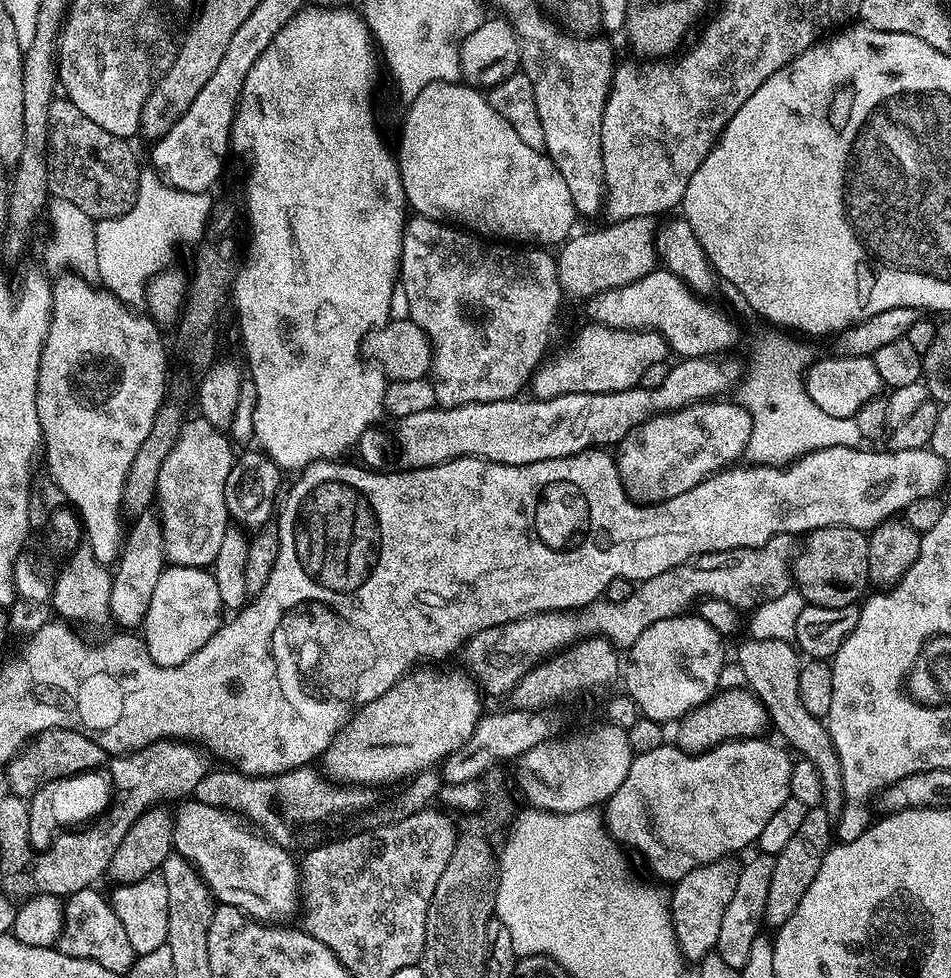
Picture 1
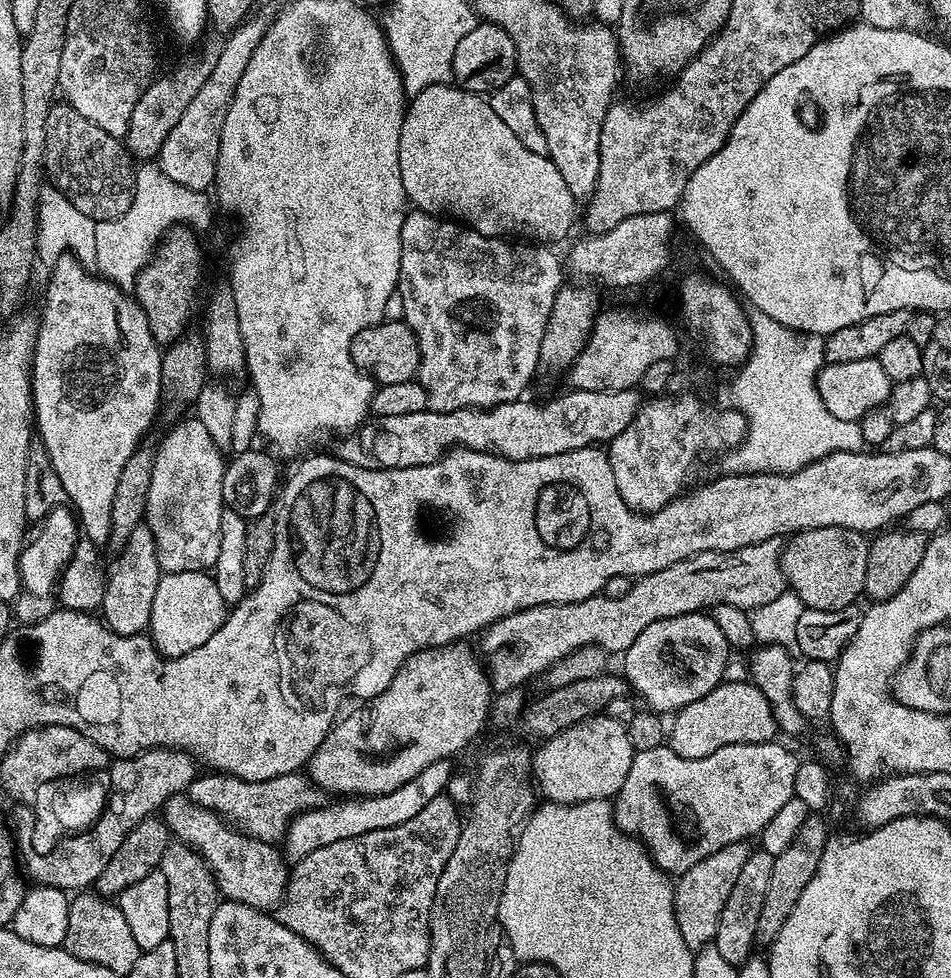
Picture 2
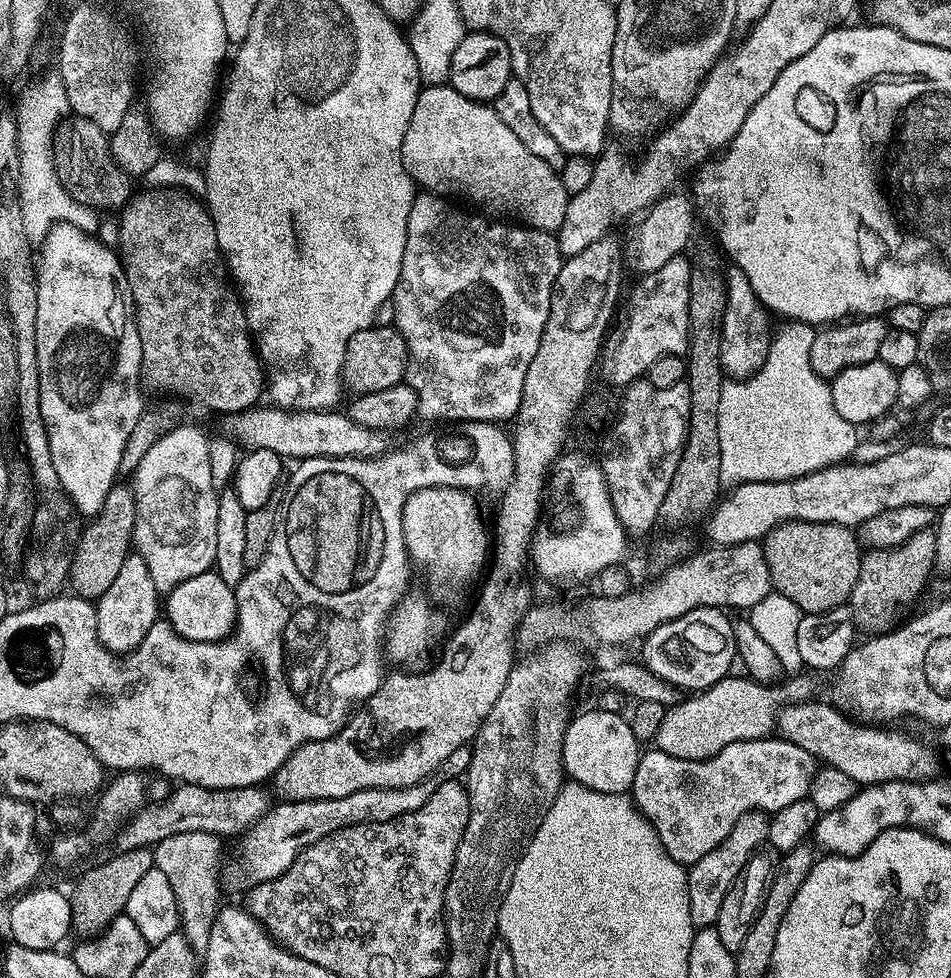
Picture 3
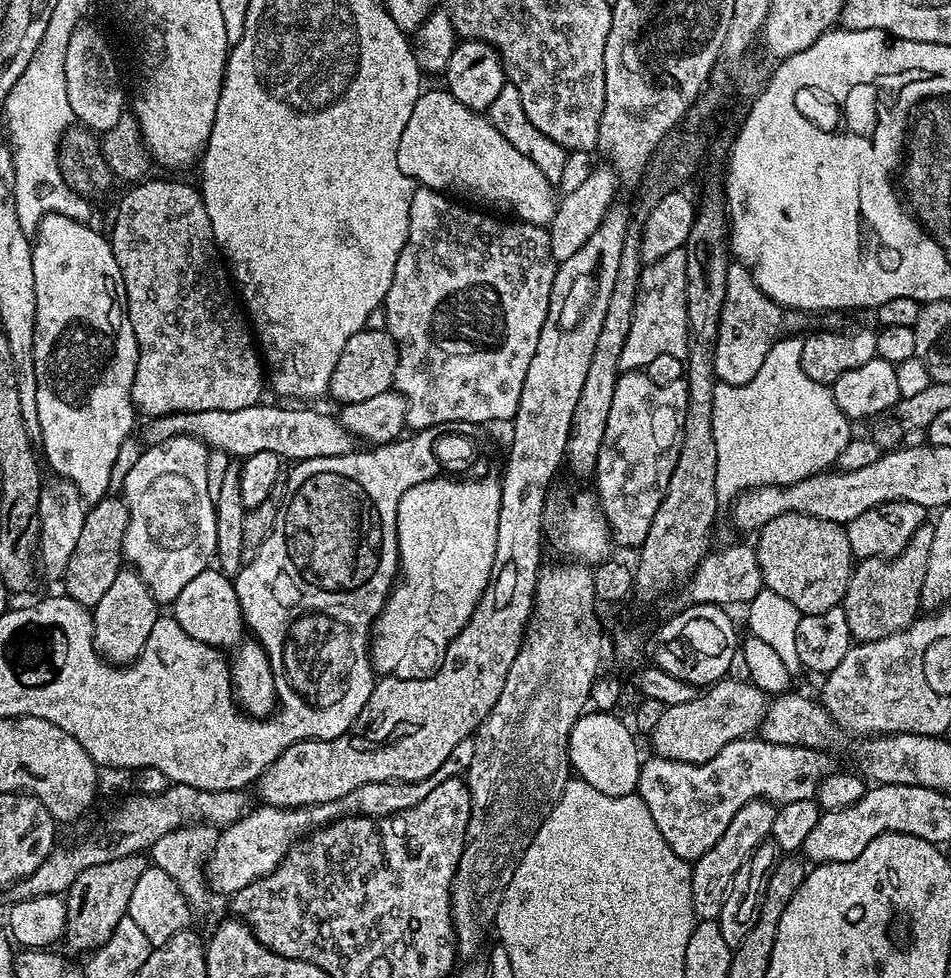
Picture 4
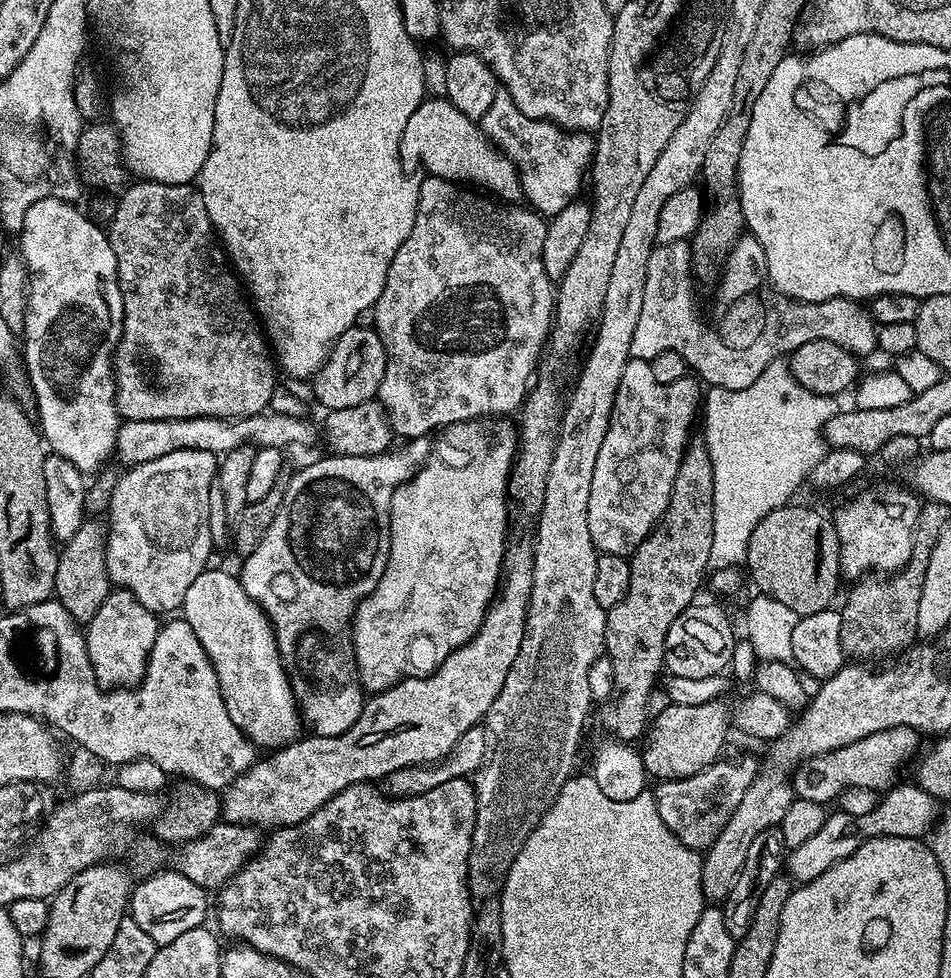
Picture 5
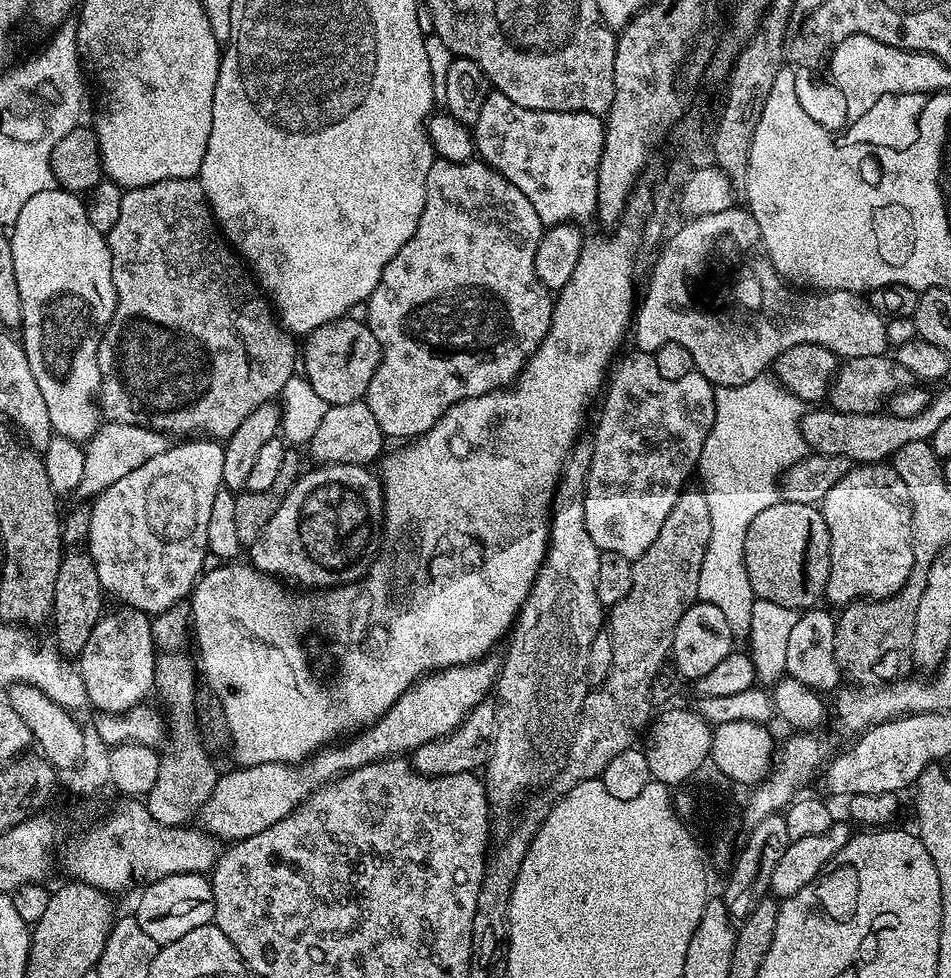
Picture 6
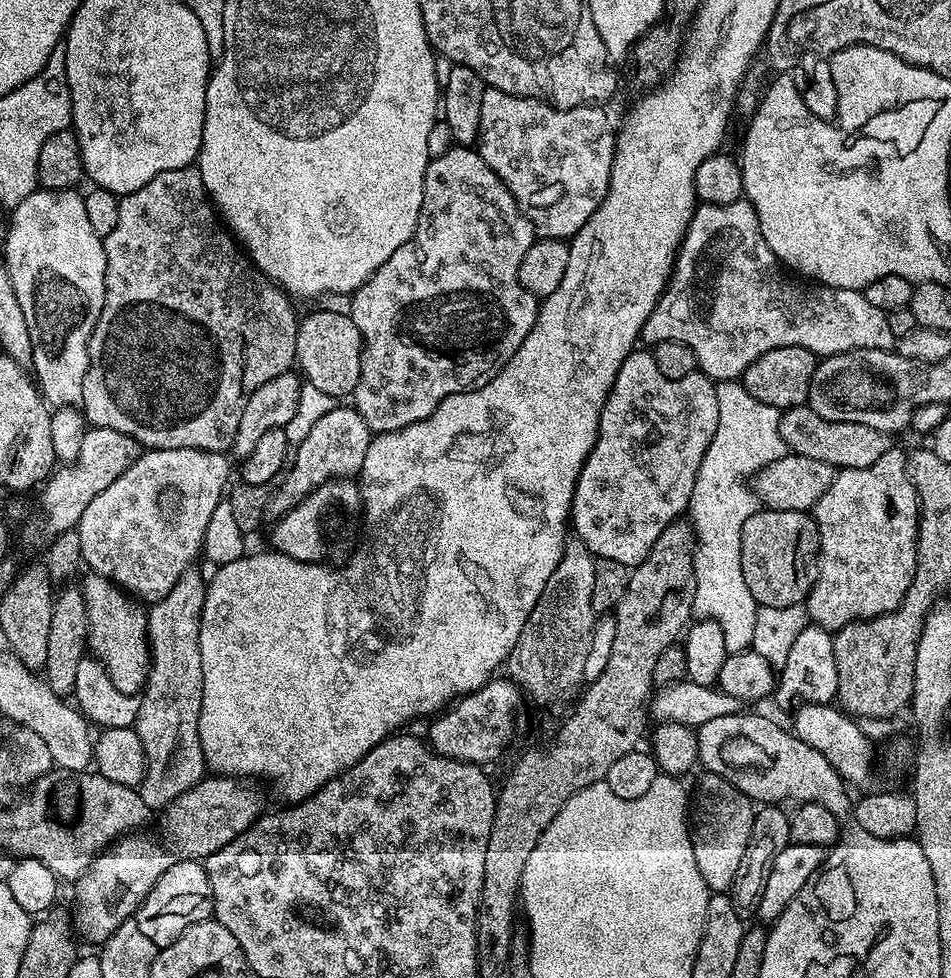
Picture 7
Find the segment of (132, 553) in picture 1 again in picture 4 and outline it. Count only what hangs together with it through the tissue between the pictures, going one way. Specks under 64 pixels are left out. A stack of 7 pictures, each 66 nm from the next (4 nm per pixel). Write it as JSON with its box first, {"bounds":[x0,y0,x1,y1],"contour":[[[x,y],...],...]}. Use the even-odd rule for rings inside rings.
{"bounds":[91,570,158,666],"contour":[[[121,570],[91,613],[96,649],[108,663],[123,666],[131,664],[142,646],[146,646],[146,638],[150,638],[150,630],[158,615],[158,605],[135,570]]]}

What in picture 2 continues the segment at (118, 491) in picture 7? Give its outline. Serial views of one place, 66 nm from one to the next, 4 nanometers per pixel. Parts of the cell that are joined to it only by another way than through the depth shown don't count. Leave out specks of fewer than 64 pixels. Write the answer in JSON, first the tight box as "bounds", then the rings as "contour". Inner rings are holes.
{"bounds":[144,418,226,572],"contour":[[[195,418],[181,419],[156,448],[154,470],[150,474],[150,494],[146,498],[144,520],[154,534],[156,553],[161,569],[170,572],[202,572],[211,569],[218,558],[218,542],[222,530],[222,514],[226,507],[222,494],[222,478],[226,456],[210,438],[210,430]]]}

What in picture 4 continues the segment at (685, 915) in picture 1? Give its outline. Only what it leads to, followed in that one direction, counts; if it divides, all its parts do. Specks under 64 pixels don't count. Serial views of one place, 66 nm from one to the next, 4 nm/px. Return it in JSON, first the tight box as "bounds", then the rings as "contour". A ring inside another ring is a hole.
{"bounds":[692,800,777,921],"contour":[[[751,800],[730,818],[730,826],[726,826],[726,834],[718,838],[716,845],[702,858],[692,864],[692,901],[697,921],[719,921],[722,902],[726,902],[726,894],[732,889],[736,877],[746,867],[753,850],[771,837],[777,805],[766,800]]]}

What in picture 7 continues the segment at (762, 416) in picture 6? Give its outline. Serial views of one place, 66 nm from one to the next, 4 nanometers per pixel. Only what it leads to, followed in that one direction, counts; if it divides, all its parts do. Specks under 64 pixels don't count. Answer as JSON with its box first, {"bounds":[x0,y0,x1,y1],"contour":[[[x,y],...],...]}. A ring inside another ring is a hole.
{"bounds":[687,380,786,655],"contour":[[[721,380],[716,384],[716,397],[718,398],[718,430],[714,430],[714,438],[710,442],[710,446],[706,450],[706,458],[702,458],[702,466],[698,466],[698,478],[694,482],[694,494],[690,498],[688,503],[687,515],[690,517],[690,523],[692,531],[696,537],[695,550],[693,552],[692,561],[695,568],[695,594],[694,594],[694,606],[692,607],[693,615],[697,619],[712,620],[718,623],[724,634],[724,644],[729,655],[738,652],[747,651],[753,642],[754,626],[756,624],[756,611],[758,605],[753,598],[750,590],[747,589],[745,578],[742,576],[742,564],[741,564],[741,538],[742,538],[742,526],[746,522],[746,518],[750,518],[754,513],[758,511],[758,501],[756,499],[755,491],[751,487],[748,488],[744,485],[744,480],[751,481],[755,477],[756,473],[761,468],[770,466],[770,462],[774,462],[778,458],[782,458],[786,454],[784,443],[782,442],[782,434],[780,433],[780,413],[781,409],[770,406],[766,402],[762,402],[758,398],[754,398],[744,388],[743,383],[734,380]]]}

